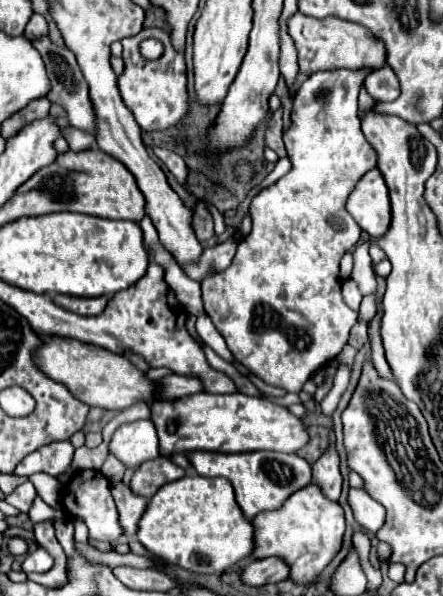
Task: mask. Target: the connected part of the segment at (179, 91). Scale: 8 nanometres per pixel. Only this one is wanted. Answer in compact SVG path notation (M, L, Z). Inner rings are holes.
M143 28L139 34L123 38L123 62L125 72L119 76L119 92L127 108L133 112L141 130L165 130L177 126L189 114L189 94L187 94L187 68L185 52L179 52L171 44L171 34L161 28ZM145 38L159 38L165 46L165 52L157 60L143 60L139 54L139 42Z

